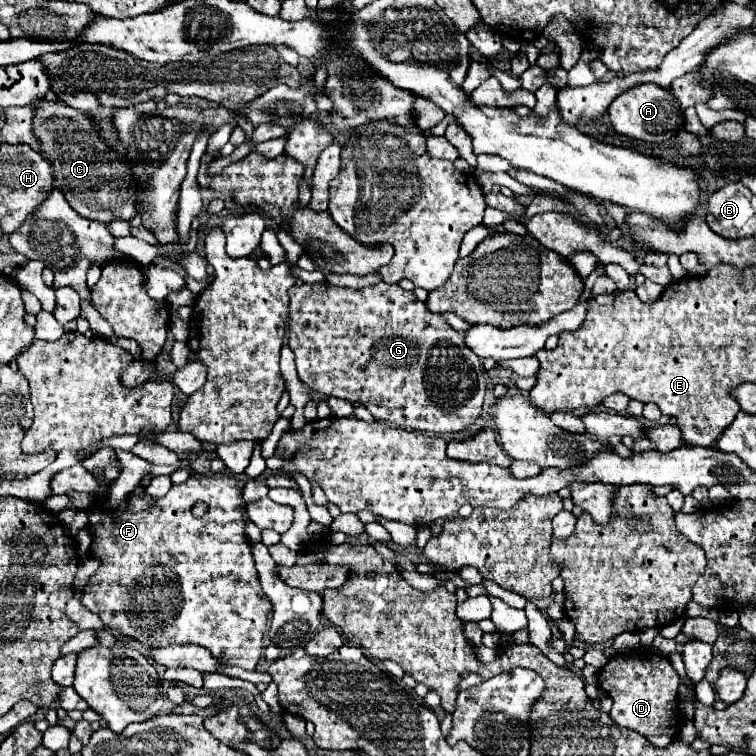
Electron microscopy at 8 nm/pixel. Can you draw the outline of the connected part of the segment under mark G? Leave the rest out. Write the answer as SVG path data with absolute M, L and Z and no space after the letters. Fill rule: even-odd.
M315 283L301 287L293 285L289 289L289 299L287 345L295 353L299 379L309 389L347 399L351 403L359 401L371 411L375 419L385 419L395 423L395 427L415 431L461 431L479 417L485 395L481 359L465 345L465 341L461 341L459 331L447 325L439 313L431 313L411 291L387 283L357 291L329 283Z

